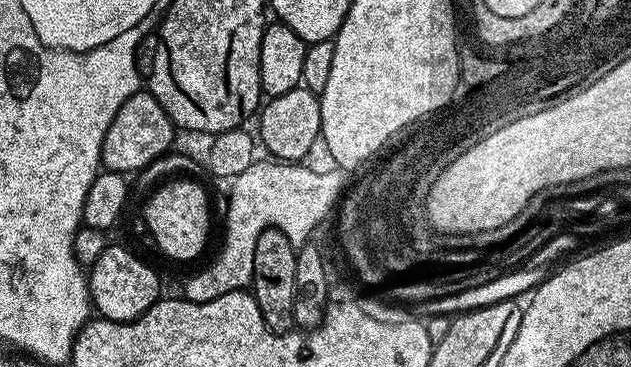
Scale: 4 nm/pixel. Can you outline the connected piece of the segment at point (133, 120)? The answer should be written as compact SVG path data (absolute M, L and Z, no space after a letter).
M141 90L122 104L107 129L101 154L101 165L109 173L134 174L165 155L174 143L176 127L165 109L147 90Z

